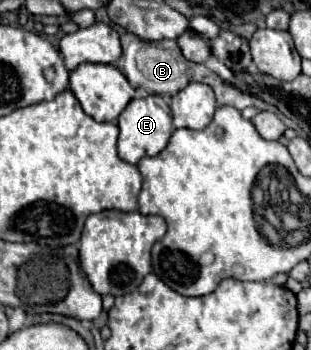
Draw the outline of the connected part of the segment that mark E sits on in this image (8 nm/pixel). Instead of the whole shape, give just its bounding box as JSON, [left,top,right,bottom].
[117,94,173,164]

